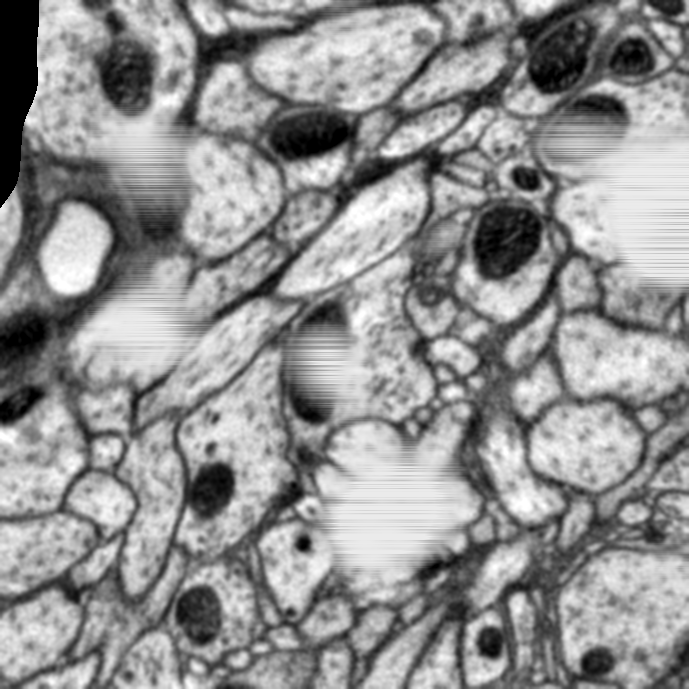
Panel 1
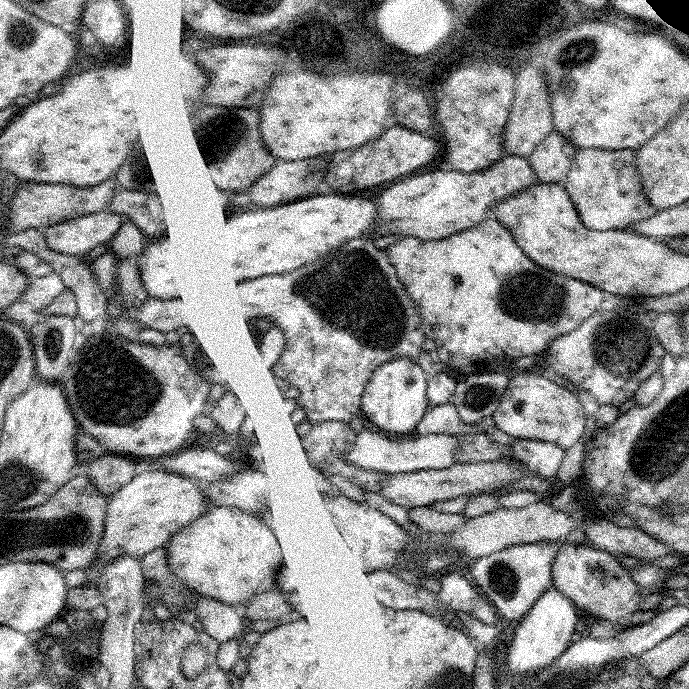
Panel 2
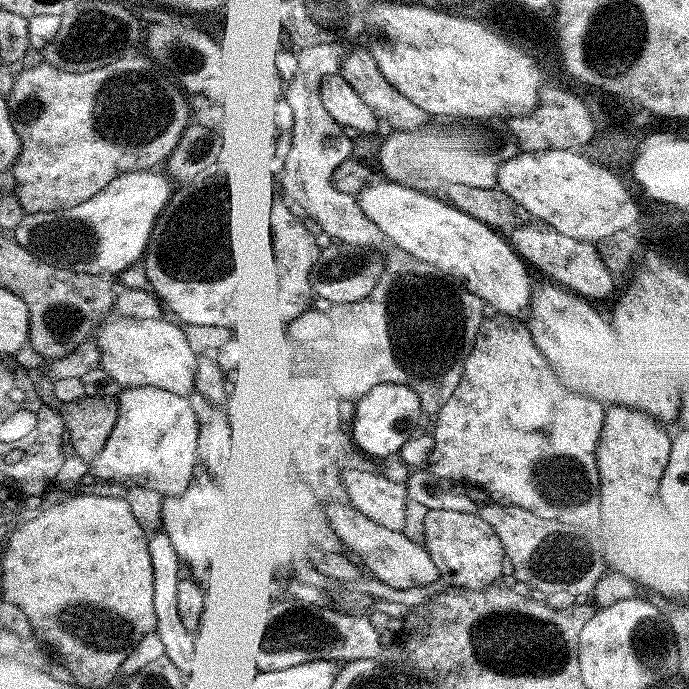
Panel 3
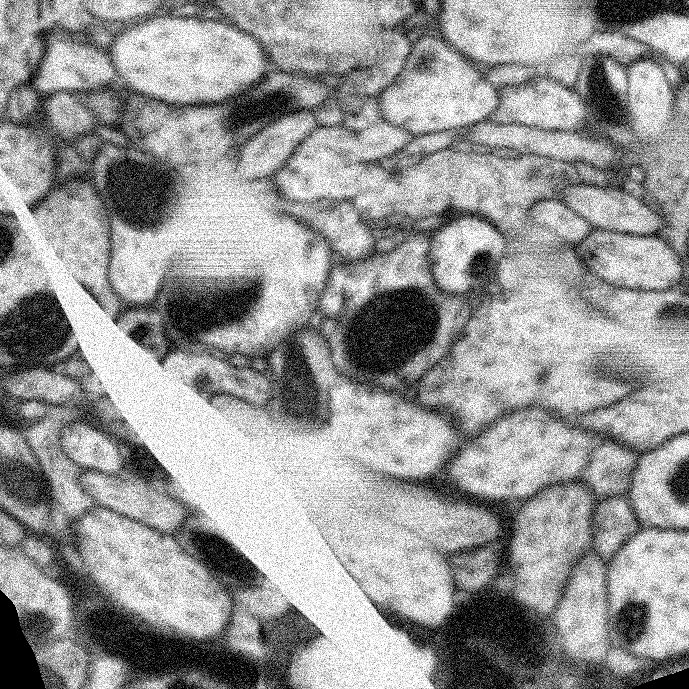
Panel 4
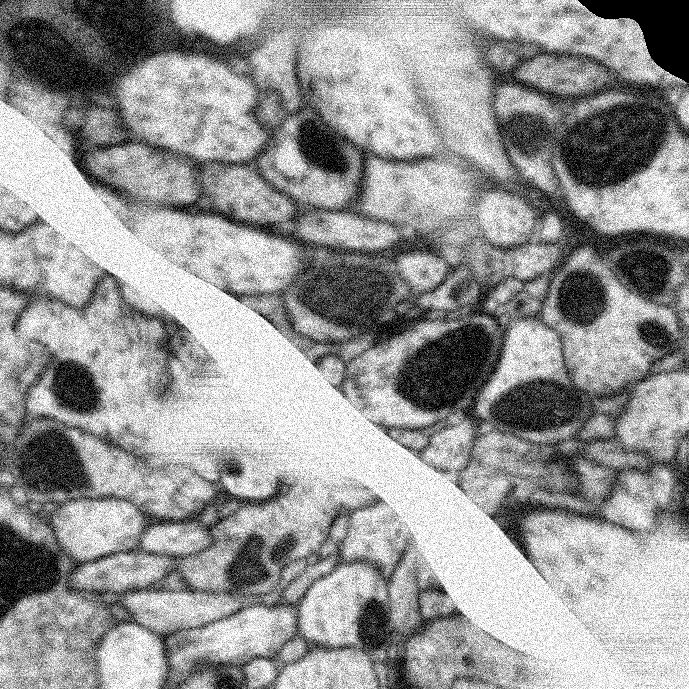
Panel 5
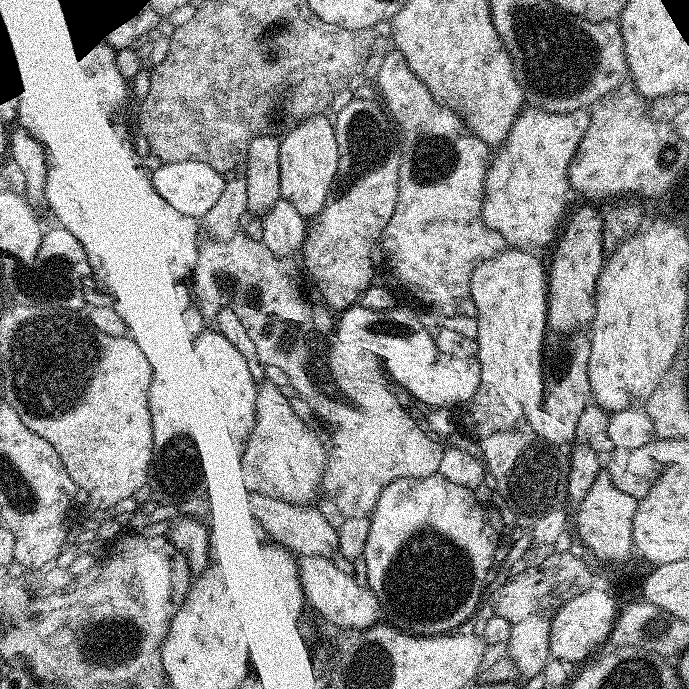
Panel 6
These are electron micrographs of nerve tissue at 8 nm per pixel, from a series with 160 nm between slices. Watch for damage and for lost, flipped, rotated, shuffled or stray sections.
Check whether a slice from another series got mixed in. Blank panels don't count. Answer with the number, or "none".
none

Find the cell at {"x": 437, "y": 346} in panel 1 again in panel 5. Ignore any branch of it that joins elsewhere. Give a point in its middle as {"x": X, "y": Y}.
{"x": 328, "y": 372}

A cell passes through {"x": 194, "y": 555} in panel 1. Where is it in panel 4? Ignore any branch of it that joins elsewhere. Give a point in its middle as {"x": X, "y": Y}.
{"x": 539, "y": 344}

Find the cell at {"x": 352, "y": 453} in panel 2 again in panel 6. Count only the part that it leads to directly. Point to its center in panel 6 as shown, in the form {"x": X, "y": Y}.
{"x": 283, "y": 232}

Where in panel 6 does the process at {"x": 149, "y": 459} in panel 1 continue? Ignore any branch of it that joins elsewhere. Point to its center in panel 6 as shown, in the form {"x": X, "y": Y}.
{"x": 440, "y": 30}

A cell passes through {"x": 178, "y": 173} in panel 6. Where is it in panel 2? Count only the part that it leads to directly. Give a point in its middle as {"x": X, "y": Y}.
{"x": 546, "y": 632}

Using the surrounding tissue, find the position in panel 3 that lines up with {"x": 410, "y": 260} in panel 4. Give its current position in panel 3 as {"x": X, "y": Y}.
{"x": 374, "y": 363}

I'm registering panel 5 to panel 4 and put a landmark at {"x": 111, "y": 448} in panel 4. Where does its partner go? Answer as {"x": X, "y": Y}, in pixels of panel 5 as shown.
{"x": 482, "y": 232}

